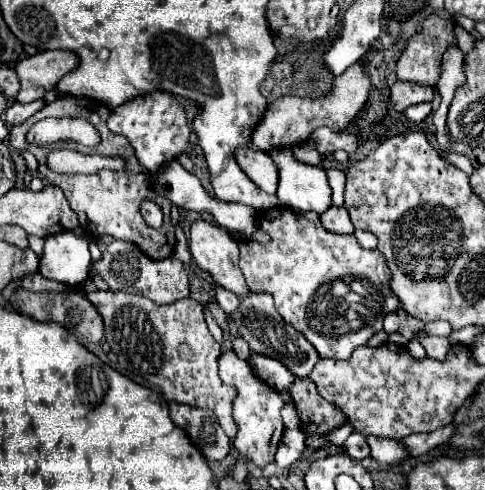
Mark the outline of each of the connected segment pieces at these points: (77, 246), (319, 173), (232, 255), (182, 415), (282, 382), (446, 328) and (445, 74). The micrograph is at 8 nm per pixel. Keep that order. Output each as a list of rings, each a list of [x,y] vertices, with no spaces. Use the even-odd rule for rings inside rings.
[[[59,232],[55,236],[45,238],[43,256],[39,262],[39,272],[45,278],[57,280],[67,286],[79,286],[87,280],[89,264],[91,264],[91,256],[89,256],[89,246],[87,246],[87,236],[75,236],[75,232]]]
[[[279,148],[279,150],[269,150],[271,160],[275,162],[279,170],[279,188],[277,188],[277,198],[283,208],[291,208],[295,212],[317,212],[321,214],[331,206],[331,188],[327,184],[327,174],[319,166],[309,166],[303,164],[295,158],[291,148]]]
[[[197,220],[191,224],[191,232],[189,232],[189,250],[193,254],[193,260],[195,264],[205,270],[207,274],[211,274],[213,282],[221,288],[227,288],[229,292],[233,292],[235,296],[243,298],[243,296],[249,296],[249,288],[245,284],[245,278],[239,270],[239,248],[237,248],[237,240],[223,228],[211,224],[211,222],[205,222],[205,220]]]
[[[169,402],[169,414],[171,420],[191,436],[191,440],[209,462],[223,460],[229,454],[231,440],[219,426],[217,416],[209,412],[209,408]]]
[[[251,352],[249,364],[253,364],[251,368],[255,370],[255,374],[259,374],[263,382],[269,382],[277,392],[287,390],[295,378],[283,364],[279,364],[279,360],[271,360],[269,356],[263,356],[257,352]]]
[[[431,322],[431,324],[425,324],[421,330],[427,330],[429,334],[437,334],[437,336],[449,336],[451,332],[453,332],[453,328],[451,328],[451,324],[447,324],[447,322]]]
[[[449,46],[445,56],[443,56],[443,72],[441,72],[441,78],[437,82],[437,88],[441,92],[441,106],[435,112],[437,114],[435,116],[437,130],[445,128],[445,114],[447,114],[447,106],[451,104],[453,92],[459,86],[463,86],[463,82],[465,82],[465,74],[461,70],[461,64],[463,64],[463,52],[457,46]]]

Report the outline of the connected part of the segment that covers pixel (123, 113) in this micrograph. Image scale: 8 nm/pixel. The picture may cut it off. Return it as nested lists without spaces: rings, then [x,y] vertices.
[[[149,92],[117,106],[107,120],[107,126],[113,134],[121,134],[131,142],[131,146],[135,148],[137,160],[151,174],[159,172],[163,164],[169,164],[179,154],[183,154],[189,146],[189,136],[191,136],[185,108],[175,100],[173,94],[167,94],[167,92]]]

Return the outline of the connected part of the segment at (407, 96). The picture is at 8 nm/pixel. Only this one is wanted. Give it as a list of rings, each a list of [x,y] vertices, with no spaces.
[[[395,82],[391,86],[391,102],[397,112],[403,112],[411,104],[419,102],[431,102],[433,88],[421,86],[421,84],[407,84],[407,82]]]

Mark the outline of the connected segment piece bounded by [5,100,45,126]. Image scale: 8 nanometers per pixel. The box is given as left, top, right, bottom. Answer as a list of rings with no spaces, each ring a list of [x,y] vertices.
[[[35,100],[35,102],[31,102],[31,104],[19,104],[19,102],[15,102],[13,106],[7,108],[7,112],[5,112],[5,122],[11,124],[11,126],[23,124],[29,116],[33,116],[35,112],[39,112],[43,106],[45,106],[45,104],[43,104],[41,100]]]

